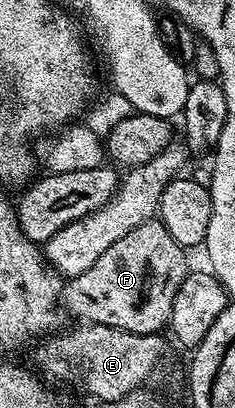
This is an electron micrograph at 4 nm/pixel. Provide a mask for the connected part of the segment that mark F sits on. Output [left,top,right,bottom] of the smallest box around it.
[63,218,190,336]

